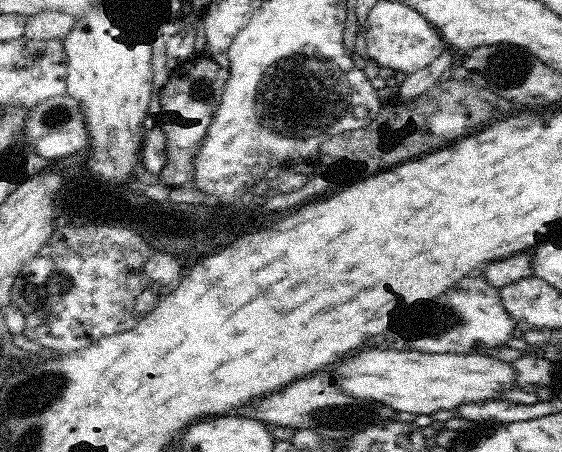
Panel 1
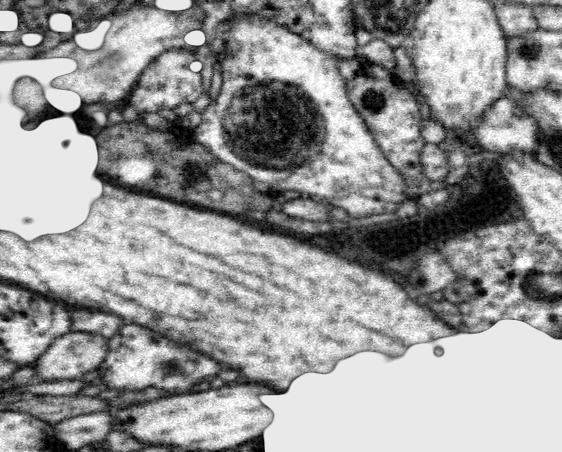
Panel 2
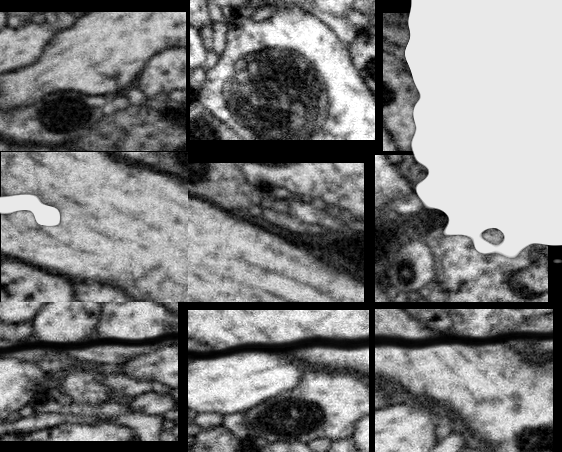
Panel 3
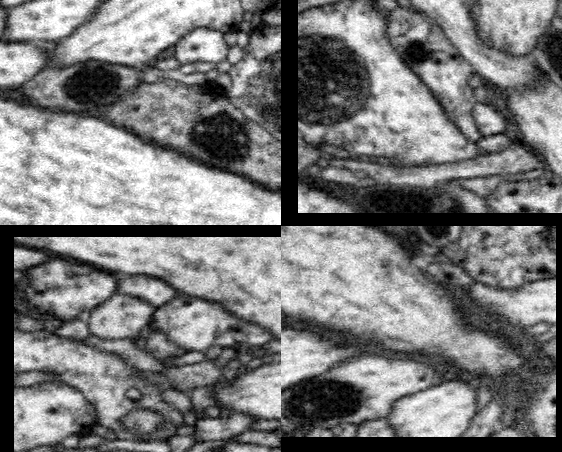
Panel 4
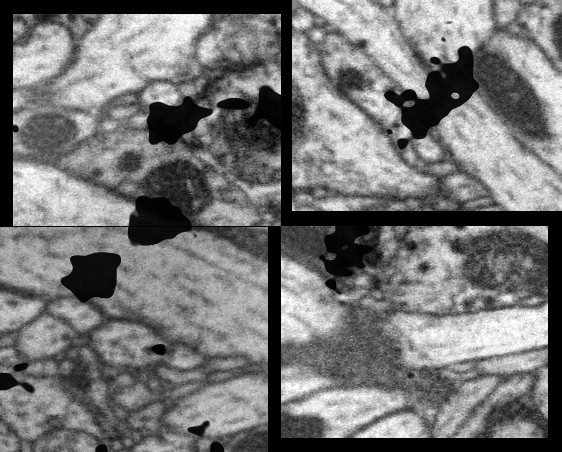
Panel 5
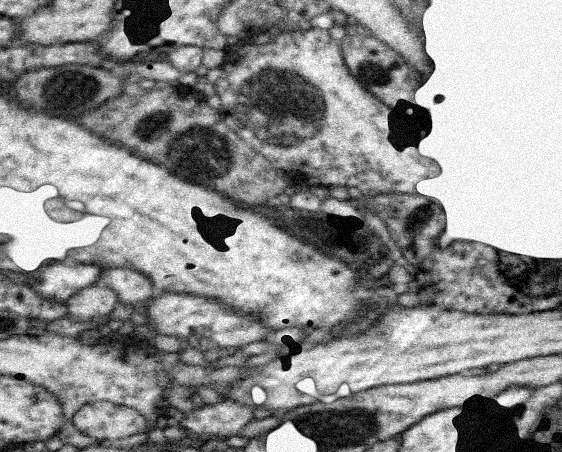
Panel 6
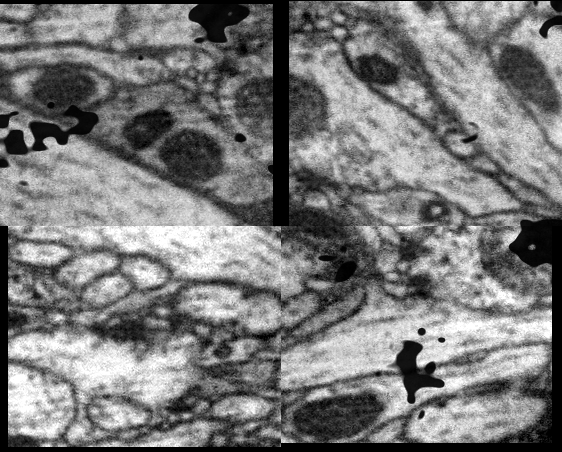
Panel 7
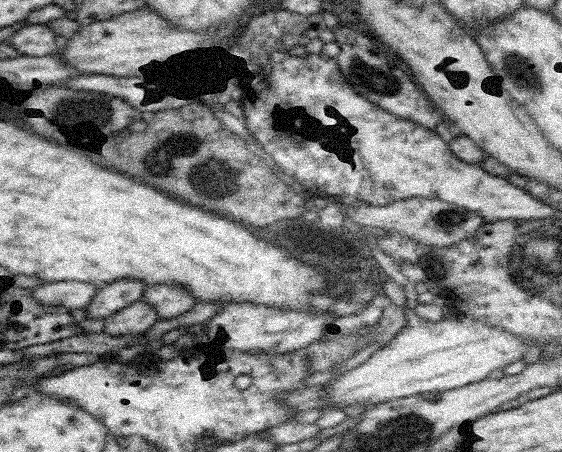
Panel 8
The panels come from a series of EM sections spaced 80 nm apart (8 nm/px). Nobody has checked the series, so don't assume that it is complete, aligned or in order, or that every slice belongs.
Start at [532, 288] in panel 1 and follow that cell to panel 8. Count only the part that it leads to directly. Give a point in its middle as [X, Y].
[136, 318]

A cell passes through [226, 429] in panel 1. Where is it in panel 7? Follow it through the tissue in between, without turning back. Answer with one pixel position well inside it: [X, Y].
[457, 423]

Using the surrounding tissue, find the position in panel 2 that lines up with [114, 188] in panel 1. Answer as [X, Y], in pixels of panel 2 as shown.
[471, 195]

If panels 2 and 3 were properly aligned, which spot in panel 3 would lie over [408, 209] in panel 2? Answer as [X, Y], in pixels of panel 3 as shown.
[394, 205]

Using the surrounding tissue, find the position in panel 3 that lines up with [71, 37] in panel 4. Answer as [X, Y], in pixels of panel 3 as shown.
[42, 65]

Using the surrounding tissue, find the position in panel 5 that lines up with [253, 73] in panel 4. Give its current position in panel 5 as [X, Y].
[210, 122]

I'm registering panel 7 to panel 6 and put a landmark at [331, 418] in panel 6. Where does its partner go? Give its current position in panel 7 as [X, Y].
[320, 408]

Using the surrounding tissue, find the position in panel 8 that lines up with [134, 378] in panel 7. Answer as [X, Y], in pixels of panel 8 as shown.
[155, 414]

